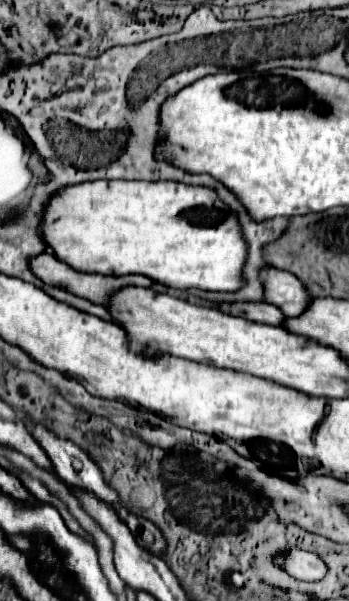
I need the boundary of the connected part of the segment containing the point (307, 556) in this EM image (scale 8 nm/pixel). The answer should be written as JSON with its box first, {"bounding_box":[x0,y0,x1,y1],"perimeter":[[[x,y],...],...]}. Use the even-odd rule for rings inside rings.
{"bounding_box":[276,550,328,582],"perimeter":[[[290,550],[282,556],[276,558],[276,562],[288,570],[288,574],[292,574],[298,580],[308,580],[308,582],[318,582],[328,574],[328,566],[326,562],[314,554],[314,552],[304,552],[304,550]]]}

